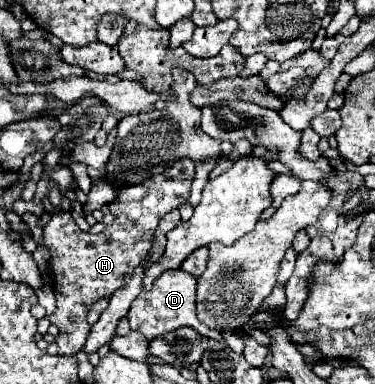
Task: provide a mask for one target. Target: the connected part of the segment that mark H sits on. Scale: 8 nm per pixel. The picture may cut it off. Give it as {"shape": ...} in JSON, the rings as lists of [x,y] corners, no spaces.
{"shape":[[[177,159],[165,173],[145,179],[141,185],[125,187],[119,193],[121,196],[118,195],[117,199],[108,204],[110,212],[115,216],[113,223],[117,224],[107,225],[103,233],[97,235],[83,233],[67,213],[53,215],[51,221],[43,227],[43,245],[51,253],[49,265],[57,297],[57,309],[49,317],[49,321],[59,329],[59,335],[55,337],[59,347],[57,355],[77,355],[83,349],[91,329],[87,323],[87,311],[99,297],[113,295],[113,291],[123,285],[125,275],[133,273],[133,269],[143,263],[159,219],[189,199],[193,177],[193,161]]]}

